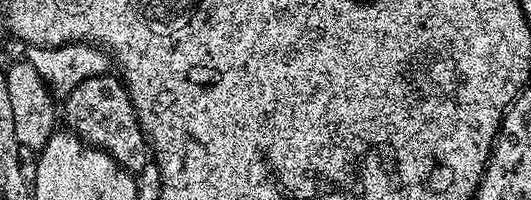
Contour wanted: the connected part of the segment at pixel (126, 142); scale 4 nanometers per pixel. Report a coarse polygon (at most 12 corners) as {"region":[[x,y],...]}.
{"region":[[86,78],[62,100],[85,144],[126,172],[150,163],[128,89]]}

